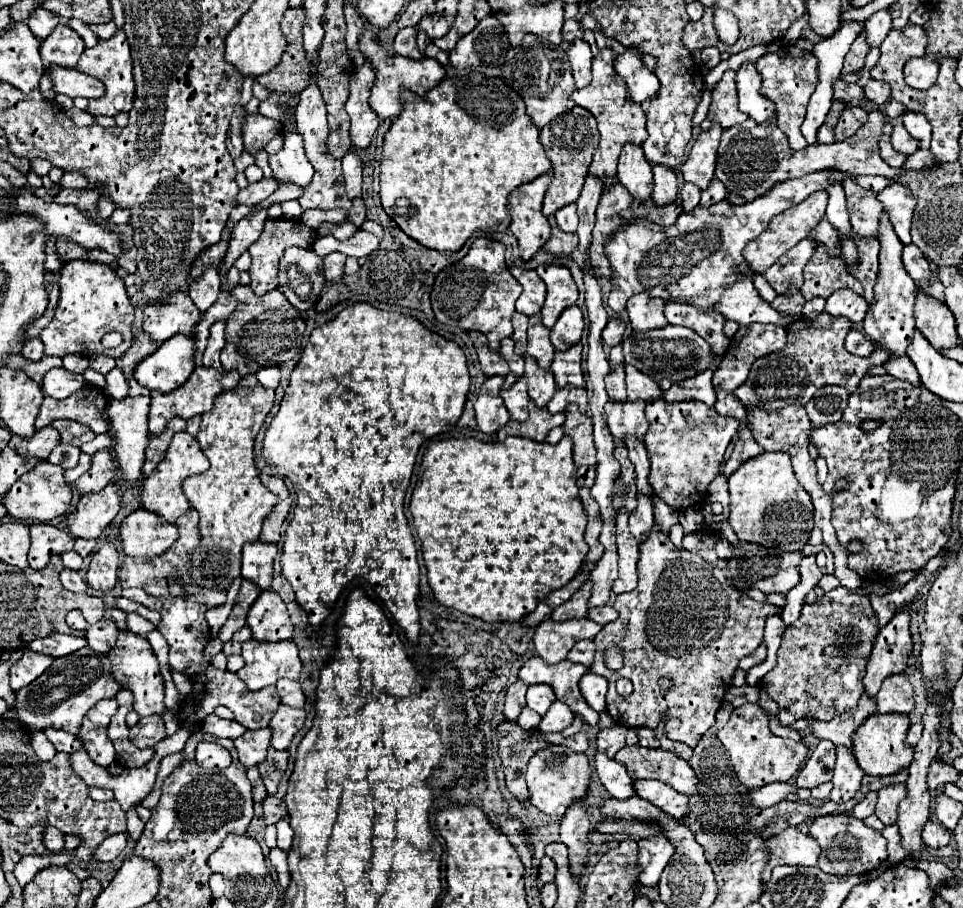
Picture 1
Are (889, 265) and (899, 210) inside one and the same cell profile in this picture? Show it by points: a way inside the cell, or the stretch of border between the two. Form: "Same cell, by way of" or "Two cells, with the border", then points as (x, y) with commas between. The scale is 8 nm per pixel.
Two cells, with the border (885, 210), (889, 213), (889, 218), (894, 226), (896, 235), (905, 244)

